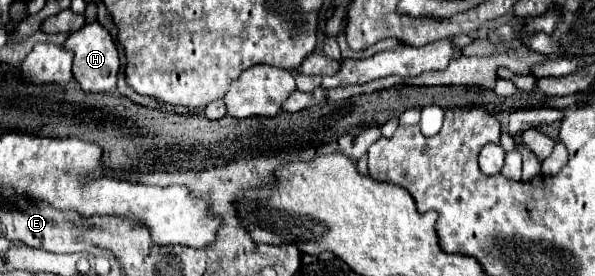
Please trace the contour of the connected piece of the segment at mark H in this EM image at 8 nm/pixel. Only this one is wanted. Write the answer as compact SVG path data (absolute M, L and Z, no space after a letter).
M88 23L82 29L68 35L64 41L64 47L74 53L74 79L82 85L84 91L114 91L116 89L116 77L120 69L118 61L118 49L110 37L110 33L100 23Z

